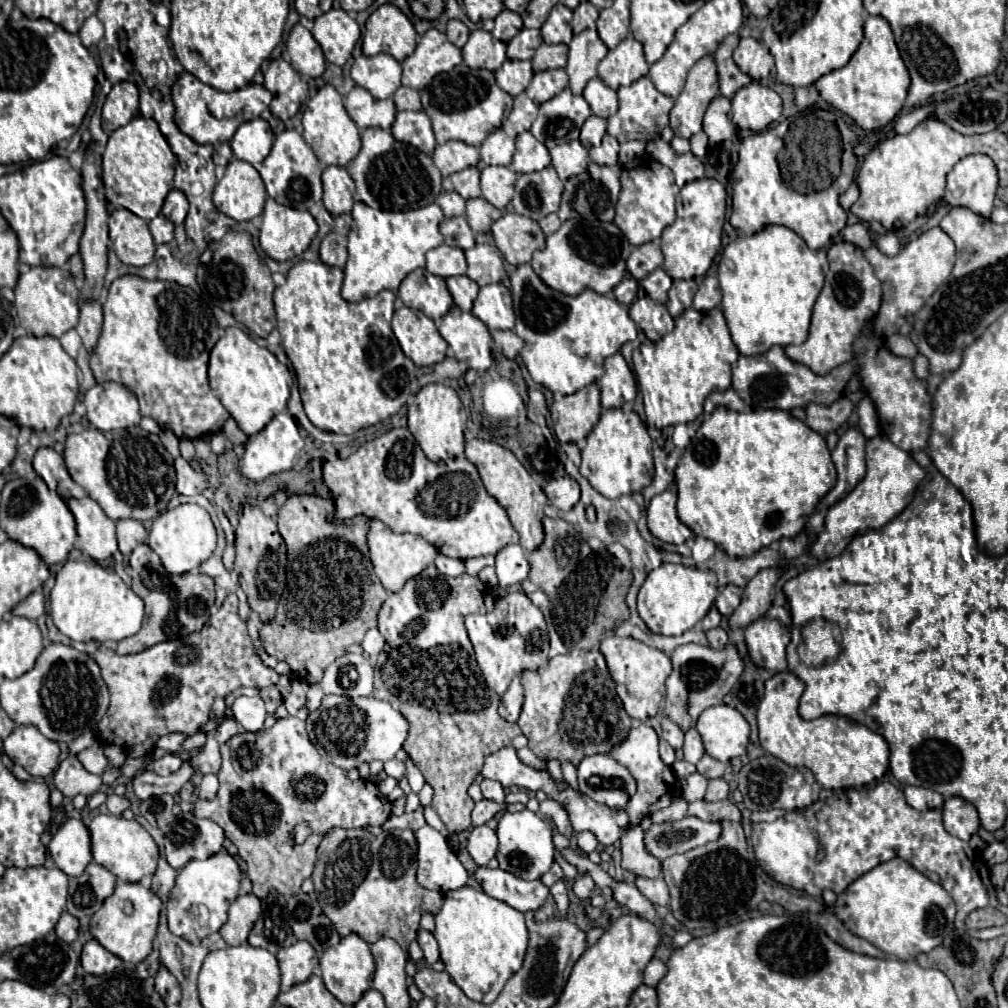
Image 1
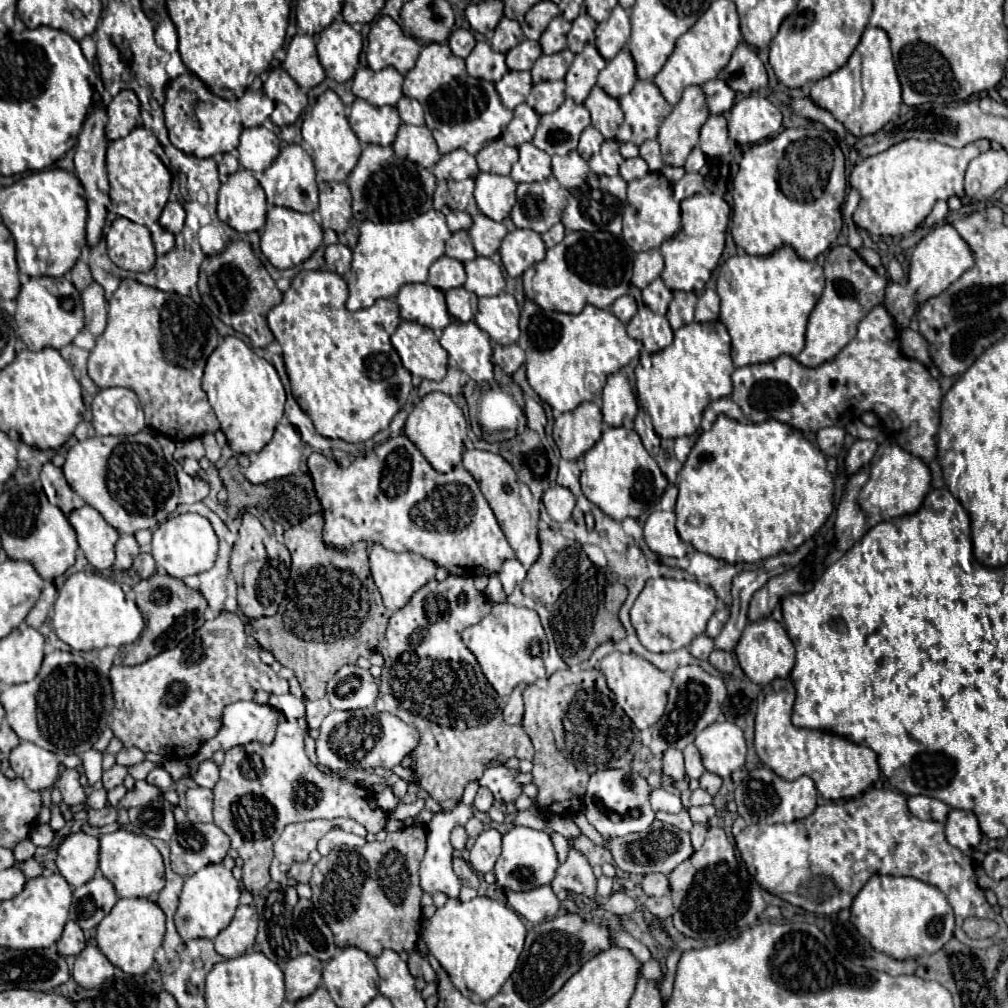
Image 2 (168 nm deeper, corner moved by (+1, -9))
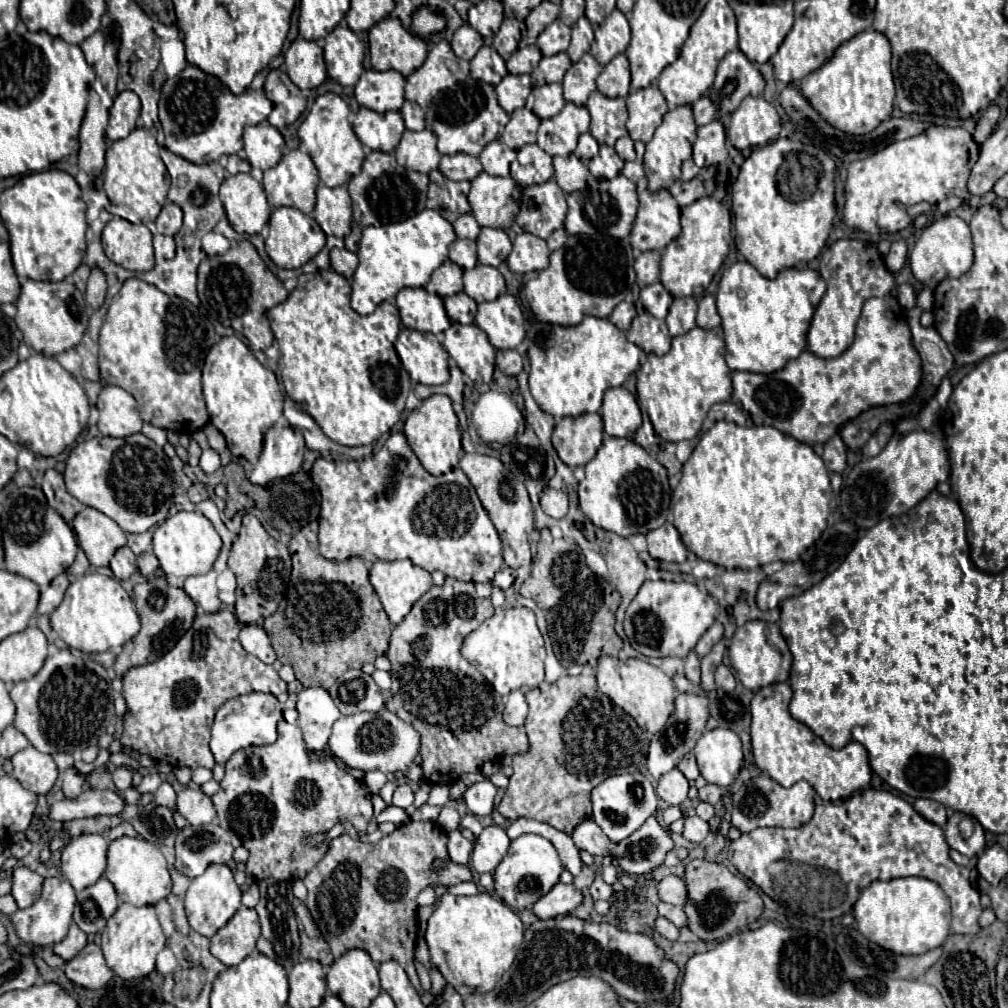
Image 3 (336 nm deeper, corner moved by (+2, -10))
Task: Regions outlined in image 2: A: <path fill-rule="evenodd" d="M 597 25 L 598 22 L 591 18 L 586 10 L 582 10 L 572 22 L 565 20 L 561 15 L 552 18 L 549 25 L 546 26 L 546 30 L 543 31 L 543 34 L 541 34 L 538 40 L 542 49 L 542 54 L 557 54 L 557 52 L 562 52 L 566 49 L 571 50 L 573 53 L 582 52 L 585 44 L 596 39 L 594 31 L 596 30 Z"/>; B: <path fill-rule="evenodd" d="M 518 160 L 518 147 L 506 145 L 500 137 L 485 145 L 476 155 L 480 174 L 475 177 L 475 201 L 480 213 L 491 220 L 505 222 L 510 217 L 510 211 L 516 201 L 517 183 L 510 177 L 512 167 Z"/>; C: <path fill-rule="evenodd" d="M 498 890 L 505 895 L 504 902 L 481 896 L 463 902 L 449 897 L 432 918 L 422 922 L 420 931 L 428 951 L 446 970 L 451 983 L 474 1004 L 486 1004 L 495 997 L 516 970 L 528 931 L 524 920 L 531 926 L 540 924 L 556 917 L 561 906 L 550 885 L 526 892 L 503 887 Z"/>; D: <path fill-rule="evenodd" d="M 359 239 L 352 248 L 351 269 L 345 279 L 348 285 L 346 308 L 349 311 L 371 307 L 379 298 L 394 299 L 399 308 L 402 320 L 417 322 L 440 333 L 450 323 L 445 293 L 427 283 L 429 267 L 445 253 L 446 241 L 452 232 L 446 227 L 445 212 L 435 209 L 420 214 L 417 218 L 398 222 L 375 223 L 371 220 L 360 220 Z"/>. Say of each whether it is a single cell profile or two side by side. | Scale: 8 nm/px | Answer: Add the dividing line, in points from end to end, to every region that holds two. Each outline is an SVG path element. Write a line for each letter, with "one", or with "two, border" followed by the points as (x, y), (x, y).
A: two, border (572, 22), (566, 33), (568, 48)
B: two, border (480, 172), (495, 173), (509, 175)
C: two, border (505, 900), (505, 903), (524, 919)
D: two, border (426, 283), (424, 281), (406, 283), (394, 298)

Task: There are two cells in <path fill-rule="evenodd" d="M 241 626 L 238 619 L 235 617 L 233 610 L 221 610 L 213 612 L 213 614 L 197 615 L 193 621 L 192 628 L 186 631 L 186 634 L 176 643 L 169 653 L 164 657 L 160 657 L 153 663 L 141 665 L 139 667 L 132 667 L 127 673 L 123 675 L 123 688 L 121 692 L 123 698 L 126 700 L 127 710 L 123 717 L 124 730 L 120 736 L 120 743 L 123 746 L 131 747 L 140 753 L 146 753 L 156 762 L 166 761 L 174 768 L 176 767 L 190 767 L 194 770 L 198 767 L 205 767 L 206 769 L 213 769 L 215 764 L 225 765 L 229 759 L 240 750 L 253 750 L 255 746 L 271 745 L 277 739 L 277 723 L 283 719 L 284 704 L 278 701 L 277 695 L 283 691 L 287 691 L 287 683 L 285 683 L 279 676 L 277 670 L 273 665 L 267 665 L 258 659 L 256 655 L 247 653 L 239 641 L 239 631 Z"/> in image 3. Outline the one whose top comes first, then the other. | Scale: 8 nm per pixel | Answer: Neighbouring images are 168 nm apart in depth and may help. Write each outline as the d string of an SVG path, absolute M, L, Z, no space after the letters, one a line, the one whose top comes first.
M221 610L213 614L197 615L192 628L176 643L169 653L153 663L132 667L123 675L121 692L126 700L127 710L123 717L124 730L120 736L123 746L146 753L156 762L166 761L174 768L198 767L213 769L216 761L210 752L209 739L215 713L229 699L261 692L279 695L287 691L287 683L279 676L273 665L267 665L256 655L247 653L239 641L241 626L233 610Z
M253 692L229 699L215 713L209 739L210 752L216 764L225 765L240 750L271 745L277 739L277 723L283 719L284 704L271 693Z

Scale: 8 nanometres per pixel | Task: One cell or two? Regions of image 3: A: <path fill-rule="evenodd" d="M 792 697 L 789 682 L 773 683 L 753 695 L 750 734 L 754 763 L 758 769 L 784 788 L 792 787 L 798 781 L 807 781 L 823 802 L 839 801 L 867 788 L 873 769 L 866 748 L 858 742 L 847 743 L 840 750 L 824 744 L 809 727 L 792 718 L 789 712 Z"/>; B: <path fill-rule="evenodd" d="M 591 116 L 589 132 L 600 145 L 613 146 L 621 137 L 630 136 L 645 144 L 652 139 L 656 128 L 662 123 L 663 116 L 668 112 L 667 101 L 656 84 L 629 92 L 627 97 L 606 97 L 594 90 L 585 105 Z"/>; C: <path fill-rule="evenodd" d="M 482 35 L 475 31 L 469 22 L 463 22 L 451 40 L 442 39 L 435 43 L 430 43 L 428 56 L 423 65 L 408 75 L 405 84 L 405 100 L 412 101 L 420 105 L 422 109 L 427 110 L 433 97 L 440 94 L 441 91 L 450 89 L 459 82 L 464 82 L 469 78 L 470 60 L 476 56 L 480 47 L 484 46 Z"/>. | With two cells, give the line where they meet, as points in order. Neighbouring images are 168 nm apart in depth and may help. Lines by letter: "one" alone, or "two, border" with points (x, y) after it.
A: one
B: two, border (627, 97), (626, 108), (628, 116), (625, 127), (628, 135)
C: two, border (449, 40), (451, 49), (468, 62)

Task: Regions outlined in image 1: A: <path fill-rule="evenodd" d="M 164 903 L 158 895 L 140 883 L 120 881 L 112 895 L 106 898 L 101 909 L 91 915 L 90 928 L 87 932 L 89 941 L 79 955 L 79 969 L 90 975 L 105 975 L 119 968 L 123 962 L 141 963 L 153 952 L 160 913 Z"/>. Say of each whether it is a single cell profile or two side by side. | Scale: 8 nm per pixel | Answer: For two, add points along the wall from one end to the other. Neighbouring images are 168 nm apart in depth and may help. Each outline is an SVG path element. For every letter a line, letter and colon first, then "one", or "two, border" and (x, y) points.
A: two, border (90, 937), (95, 938), (122, 962)

